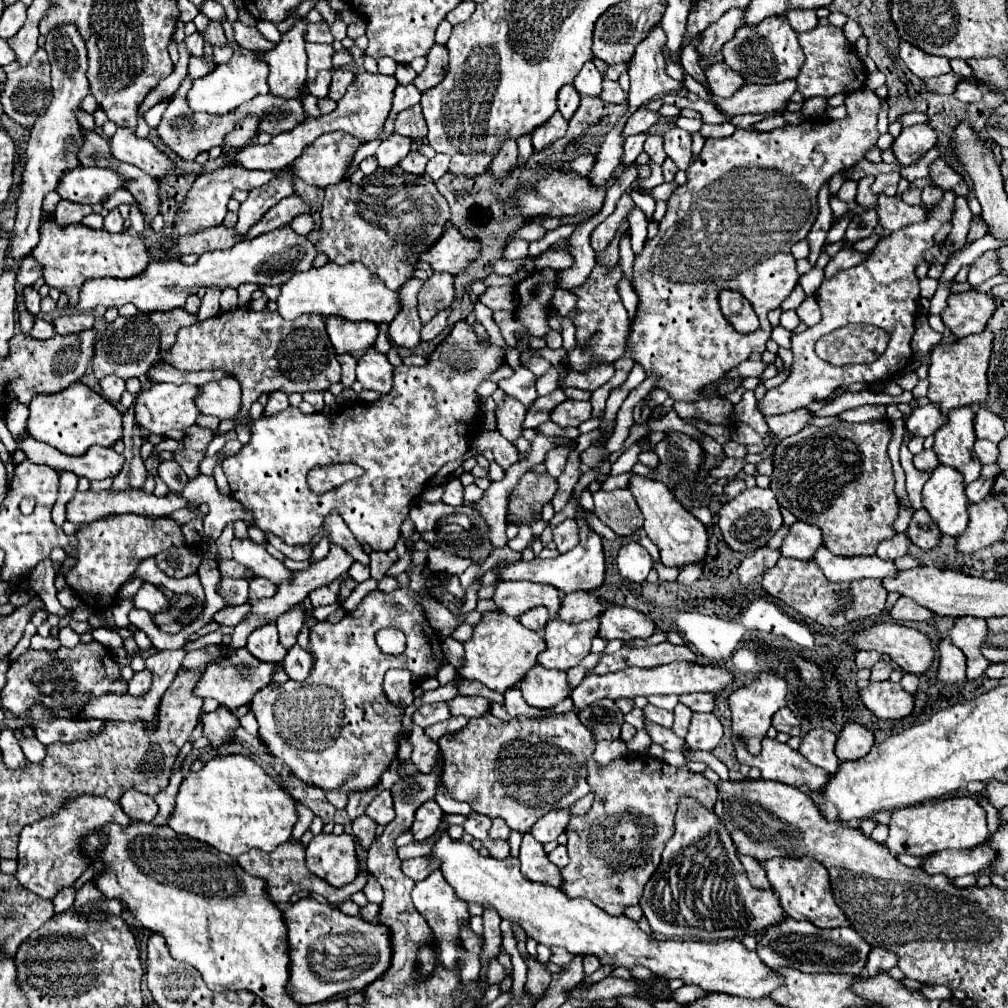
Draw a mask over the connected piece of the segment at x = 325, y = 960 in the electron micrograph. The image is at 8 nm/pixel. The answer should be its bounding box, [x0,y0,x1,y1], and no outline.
[284,899,392,1003]

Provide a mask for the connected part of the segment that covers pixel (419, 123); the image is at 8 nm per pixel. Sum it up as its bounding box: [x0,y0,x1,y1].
[396,107,428,139]

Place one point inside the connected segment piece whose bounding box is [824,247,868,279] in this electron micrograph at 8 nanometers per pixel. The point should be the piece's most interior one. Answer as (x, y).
(848, 257)

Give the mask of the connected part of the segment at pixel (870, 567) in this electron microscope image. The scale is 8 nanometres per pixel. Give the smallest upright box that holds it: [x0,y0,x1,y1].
[816,547,898,581]

